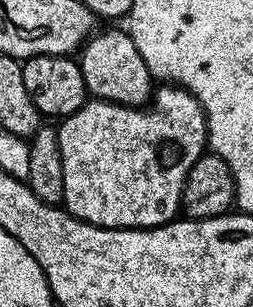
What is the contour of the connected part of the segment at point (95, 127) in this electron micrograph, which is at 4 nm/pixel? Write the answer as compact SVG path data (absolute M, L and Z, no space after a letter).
M162 85L153 92L152 102L146 106L125 107L119 103L109 103L103 99L87 98L86 104L76 113L65 116L57 124L58 144L60 145L60 161L64 165L64 197L62 203L65 210L69 211L74 218L81 223L90 223L94 227L112 227L115 229L145 229L148 227L163 227L171 222L179 214L182 206L182 190L186 184L188 173L192 165L207 150L206 142L206 114L202 112L202 106L196 101L192 92L184 90L177 85Z

